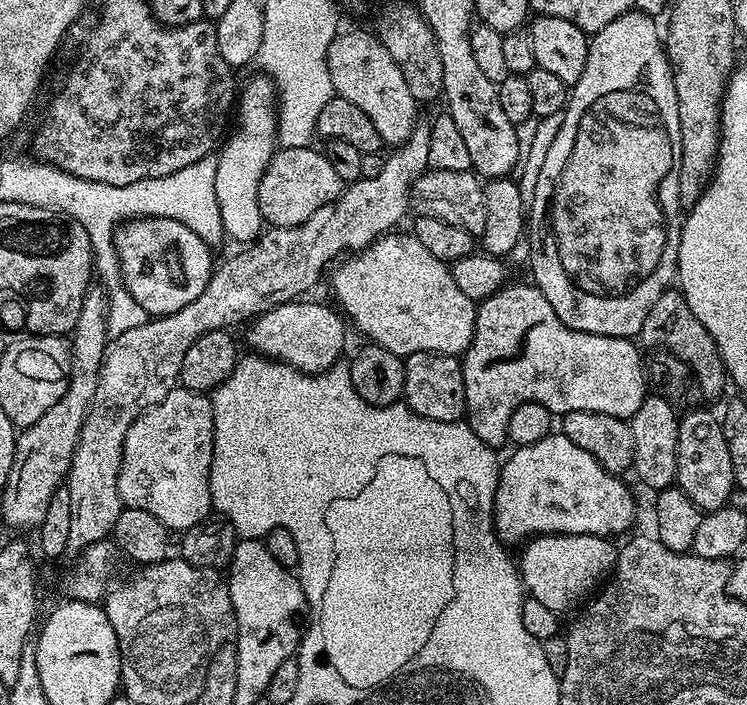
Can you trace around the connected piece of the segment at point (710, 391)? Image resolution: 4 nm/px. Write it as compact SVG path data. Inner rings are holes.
M679 290L664 292L662 298L658 298L654 306L650 306L650 314L646 314L646 322L642 322L638 340L645 349L666 352L686 362L686 366L690 366L690 370L698 378L705 397L720 396L724 387L729 387L728 371L724 369L722 354L714 338L710 338L706 326L702 326L698 318L694 318L690 306L686 306L686 298Z

